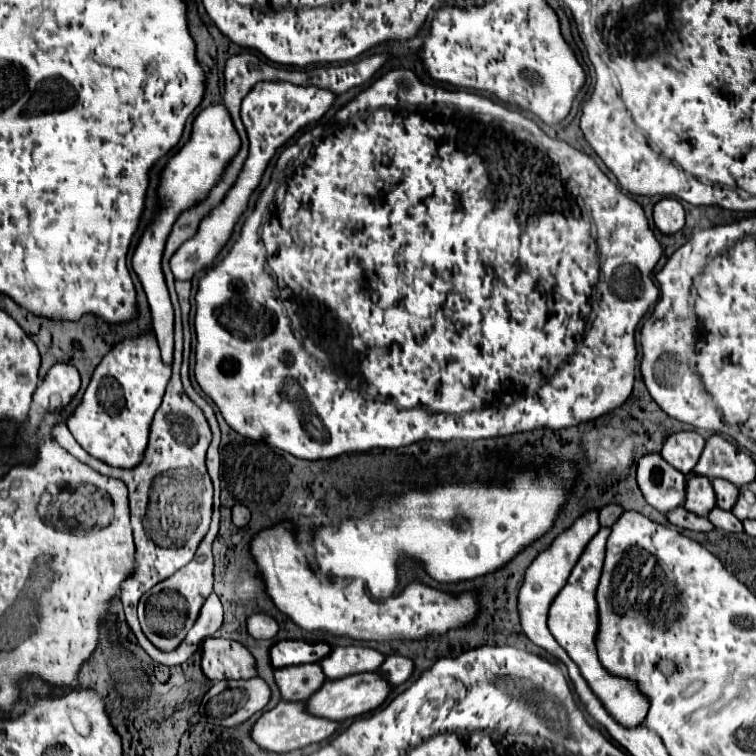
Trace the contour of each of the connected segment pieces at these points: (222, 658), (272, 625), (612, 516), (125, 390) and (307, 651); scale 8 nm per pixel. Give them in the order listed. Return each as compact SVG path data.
M210 637L202 643L202 671L210 681L252 679L256 663L250 651L238 641Z
M256 613L256 615L248 617L246 629L248 629L250 637L254 637L254 639L272 639L278 633L278 623L270 615Z
M610 503L610 505L606 505L606 507L602 507L600 509L600 525L614 525L614 521L622 515L622 507L618 505L618 503Z
M154 331L142 333L140 337L122 339L104 355L92 373L82 401L66 421L70 433L82 445L82 449L108 465L138 465L148 443L152 417L162 403L168 379L170 365L166 365L160 357Z
M278 641L270 649L270 661L272 661L274 669L280 669L280 667L290 667L290 665L318 663L328 653L330 653L330 647L326 643Z

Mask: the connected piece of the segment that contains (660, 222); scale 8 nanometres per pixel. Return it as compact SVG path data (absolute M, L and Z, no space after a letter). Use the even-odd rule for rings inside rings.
M672 197L660 199L654 205L654 223L666 235L678 233L684 227L684 207L680 201Z

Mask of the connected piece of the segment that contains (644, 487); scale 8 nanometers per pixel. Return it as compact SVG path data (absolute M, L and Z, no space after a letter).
M648 453L638 461L636 479L644 499L660 513L684 503L686 477L658 453Z

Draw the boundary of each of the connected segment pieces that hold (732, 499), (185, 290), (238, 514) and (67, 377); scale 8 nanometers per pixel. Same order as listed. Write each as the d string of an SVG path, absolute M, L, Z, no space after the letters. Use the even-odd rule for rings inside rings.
M714 479L712 487L716 491L718 507L720 509L732 509L732 505L736 503L736 497L738 497L738 487L730 485L728 481L722 481L722 479Z
M176 281L176 293L178 293L178 299L180 299L180 307L182 307L182 313L184 313L184 327L188 329L188 313L190 313L190 283L188 281Z
M234 505L232 507L232 523L238 527L244 527L248 523L250 515L246 515L246 507L244 505Z
M56 363L48 369L46 377L38 383L34 391L34 403L42 405L46 411L60 411L80 387L80 375L74 365Z

